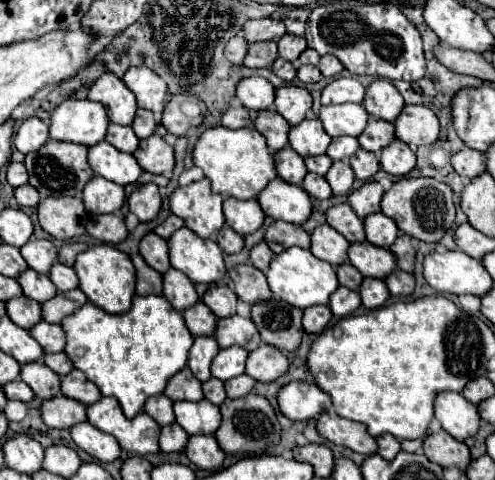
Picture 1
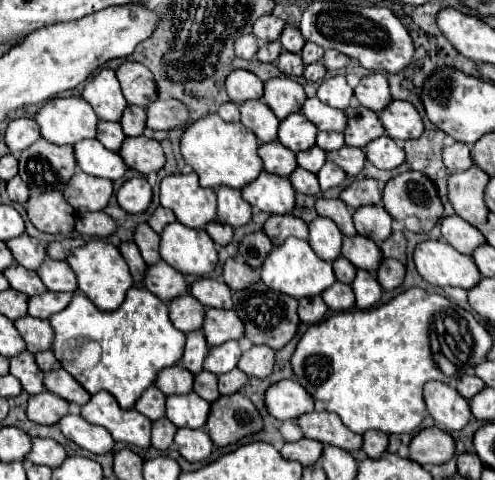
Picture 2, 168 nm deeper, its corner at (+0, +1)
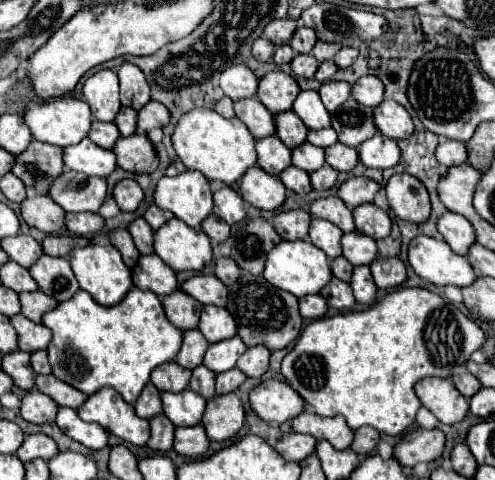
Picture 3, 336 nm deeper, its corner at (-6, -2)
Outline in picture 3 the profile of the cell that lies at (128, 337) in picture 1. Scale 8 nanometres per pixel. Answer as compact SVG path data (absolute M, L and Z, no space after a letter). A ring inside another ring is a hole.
M133 287L115 307L103 307L87 291L75 293L69 301L43 315L43 325L53 331L47 347L53 375L71 387L93 395L101 387L113 387L127 403L135 403L149 383L151 371L169 363L179 353L183 333L167 319L159 297Z

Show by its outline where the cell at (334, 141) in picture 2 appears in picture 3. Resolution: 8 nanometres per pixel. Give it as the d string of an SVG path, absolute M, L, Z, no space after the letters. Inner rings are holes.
M327 127L327 129L319 129L319 131L309 131L307 135L307 141L311 145L317 145L317 147L331 147L337 143L337 135L335 135L335 129Z

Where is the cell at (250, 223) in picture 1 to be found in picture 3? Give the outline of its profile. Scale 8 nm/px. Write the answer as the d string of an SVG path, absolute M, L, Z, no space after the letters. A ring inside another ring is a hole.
M223 187L219 191L213 193L213 199L215 199L215 209L213 213L223 219L225 223L233 225L233 223L239 223L245 219L245 205L243 205L243 199L241 195L231 189L231 187Z

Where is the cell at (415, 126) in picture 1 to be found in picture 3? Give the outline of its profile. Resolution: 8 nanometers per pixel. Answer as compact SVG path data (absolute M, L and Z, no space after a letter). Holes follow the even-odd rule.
M385 99L381 105L377 105L373 115L375 115L377 129L383 135L387 135L387 137L391 137L395 141L407 139L415 131L413 119L407 113L407 109L403 105L399 105L399 103L391 101L391 99Z

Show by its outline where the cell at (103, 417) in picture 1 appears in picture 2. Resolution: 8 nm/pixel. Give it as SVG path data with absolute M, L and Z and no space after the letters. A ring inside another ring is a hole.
M105 390L91 396L91 400L81 408L81 416L91 424L107 428L119 442L139 448L151 446L151 420L141 416L135 408L123 410L113 394Z

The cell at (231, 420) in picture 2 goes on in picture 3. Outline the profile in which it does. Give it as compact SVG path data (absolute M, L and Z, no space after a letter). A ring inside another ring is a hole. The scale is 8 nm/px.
M235 393L217 395L207 401L203 427L211 441L227 441L235 437L245 425L245 409Z

